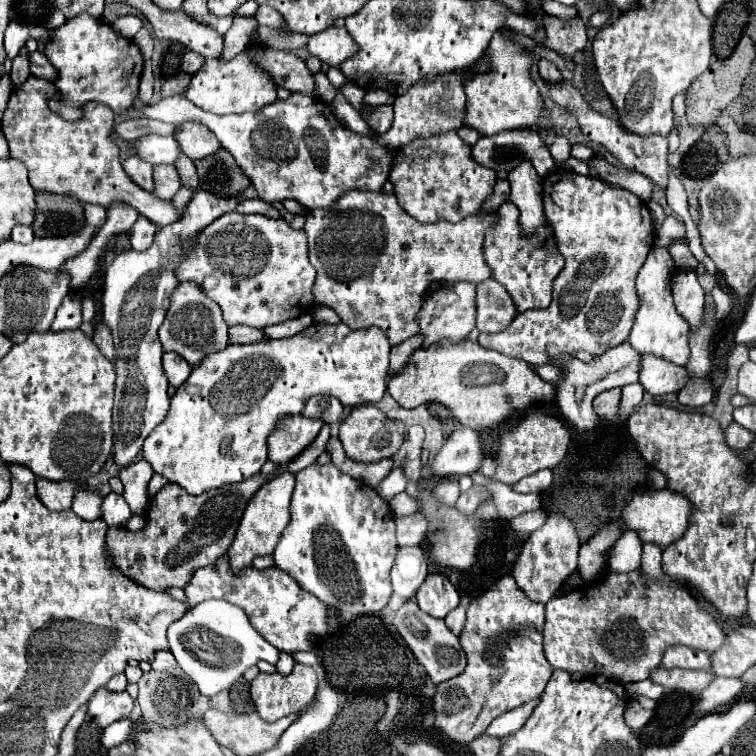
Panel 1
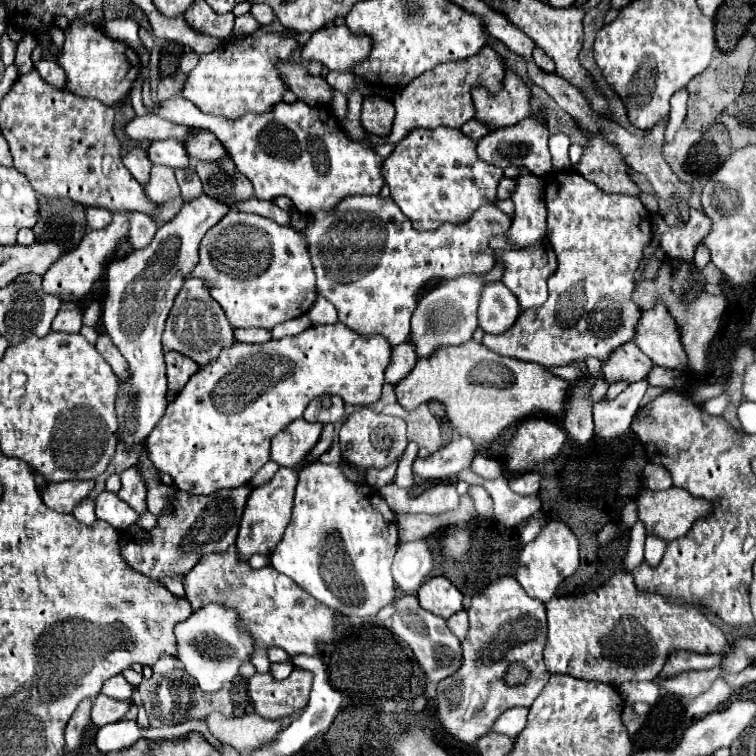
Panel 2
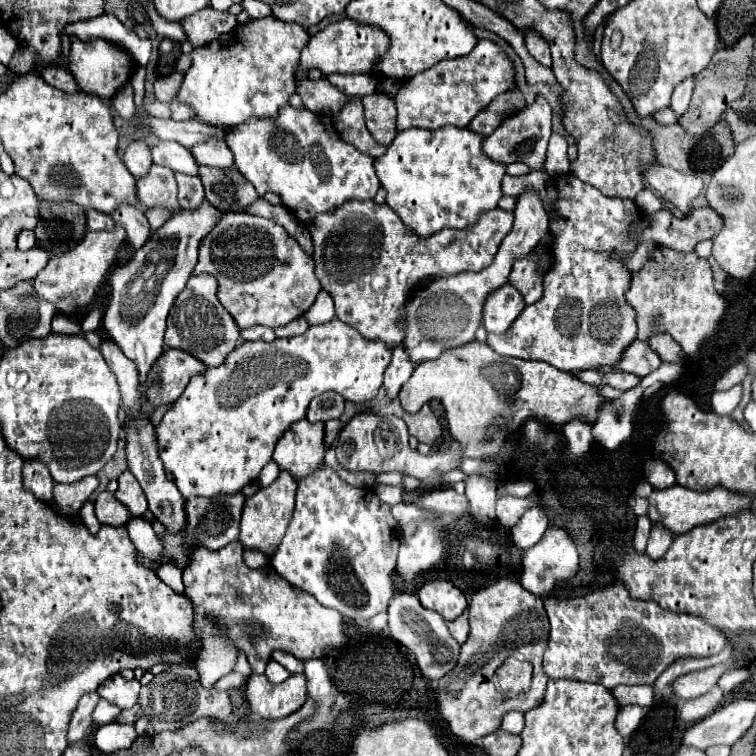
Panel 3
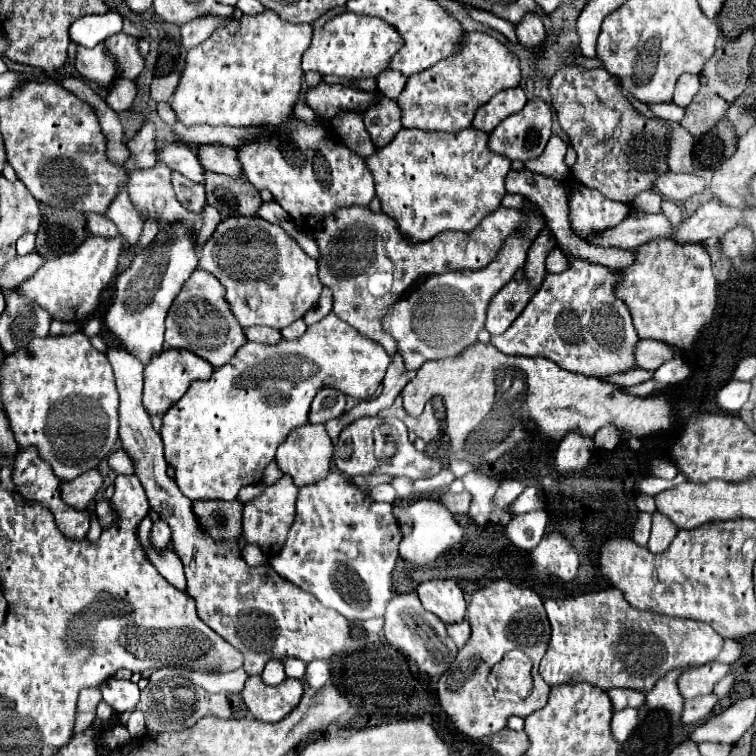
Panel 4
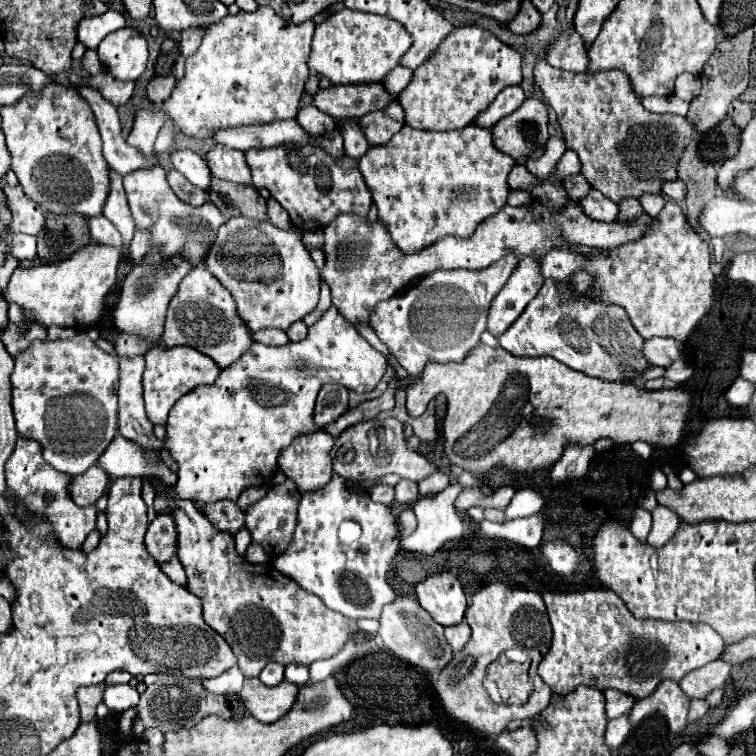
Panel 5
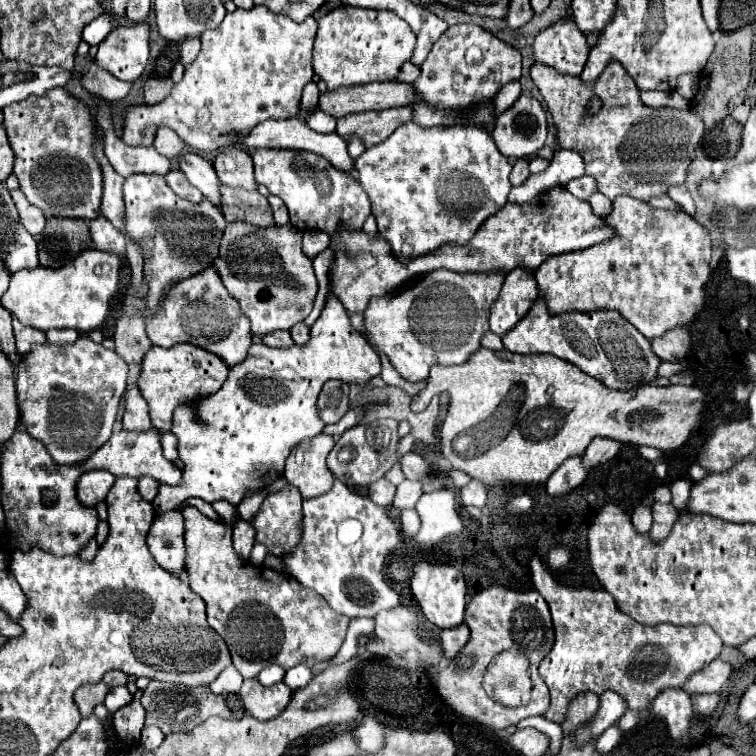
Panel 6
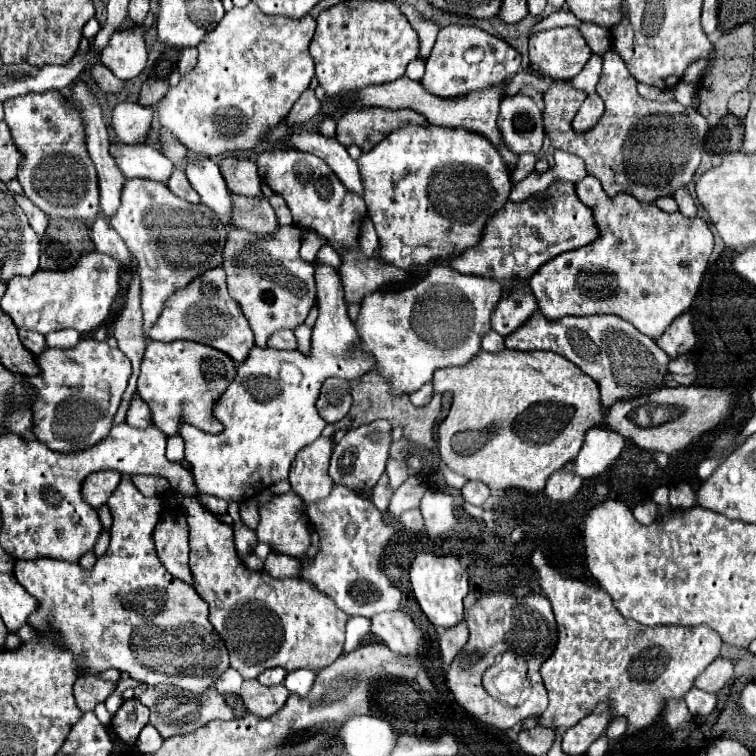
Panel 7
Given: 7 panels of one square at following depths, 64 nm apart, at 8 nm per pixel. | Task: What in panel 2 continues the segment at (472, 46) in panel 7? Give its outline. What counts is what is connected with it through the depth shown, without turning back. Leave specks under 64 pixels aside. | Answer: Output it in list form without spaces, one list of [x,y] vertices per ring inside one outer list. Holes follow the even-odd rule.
[[[488,44],[484,48],[480,48],[480,52],[470,56],[468,60],[440,64],[440,66],[420,74],[416,80],[412,80],[412,84],[404,86],[394,96],[394,106],[396,106],[396,98],[398,98],[398,116],[394,118],[394,126],[392,126],[390,136],[388,138],[370,136],[370,140],[376,144],[384,144],[384,142],[396,144],[412,128],[428,128],[428,130],[434,130],[438,126],[462,128],[462,124],[468,122],[476,114],[476,108],[472,104],[472,90],[486,88],[490,94],[496,94],[504,88],[504,76],[506,76],[504,60]]]

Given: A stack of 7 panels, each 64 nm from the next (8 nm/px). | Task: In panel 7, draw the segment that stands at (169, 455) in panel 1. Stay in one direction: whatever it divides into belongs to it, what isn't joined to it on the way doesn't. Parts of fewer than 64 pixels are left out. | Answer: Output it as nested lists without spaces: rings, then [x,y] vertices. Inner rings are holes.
[[[322,262],[312,266],[318,288],[318,320],[312,328],[310,356],[298,350],[284,352],[254,346],[246,362],[238,364],[238,378],[218,400],[218,408],[214,408],[216,418],[224,424],[224,432],[206,434],[186,424],[180,428],[180,436],[186,442],[186,462],[192,466],[198,492],[242,502],[276,482],[288,480],[296,454],[312,444],[327,425],[314,406],[320,384],[330,376],[354,380],[372,370],[372,356],[348,352],[356,344],[356,328],[346,312],[338,270]]]

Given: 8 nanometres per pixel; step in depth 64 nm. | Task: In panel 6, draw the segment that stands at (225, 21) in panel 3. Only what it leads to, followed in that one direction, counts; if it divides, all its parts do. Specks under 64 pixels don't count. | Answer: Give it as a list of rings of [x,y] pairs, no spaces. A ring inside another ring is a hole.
[[[184,40],[184,44],[180,46],[180,62],[182,66],[188,66],[196,60],[200,52],[200,40]]]

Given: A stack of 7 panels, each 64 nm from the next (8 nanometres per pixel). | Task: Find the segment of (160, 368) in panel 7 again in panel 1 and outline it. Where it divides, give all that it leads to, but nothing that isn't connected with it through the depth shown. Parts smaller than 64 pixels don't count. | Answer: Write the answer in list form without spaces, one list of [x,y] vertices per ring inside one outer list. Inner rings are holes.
[[[172,352],[162,356],[162,364],[164,364],[164,374],[166,374],[170,386],[174,386],[174,388],[180,388],[180,384],[184,384],[192,372],[190,364],[182,356],[176,356]]]

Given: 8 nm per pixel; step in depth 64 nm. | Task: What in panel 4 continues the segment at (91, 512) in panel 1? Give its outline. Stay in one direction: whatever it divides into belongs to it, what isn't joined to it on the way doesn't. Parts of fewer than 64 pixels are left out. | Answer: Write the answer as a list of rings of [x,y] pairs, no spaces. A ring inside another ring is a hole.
[[[90,504],[88,508],[92,510],[92,524],[90,524],[90,530],[88,530],[86,540],[88,540],[90,544],[96,544],[96,540],[98,540],[98,538],[100,538],[100,534],[102,534],[102,528],[100,528],[100,524],[98,524],[96,516],[94,516],[94,504]]]

